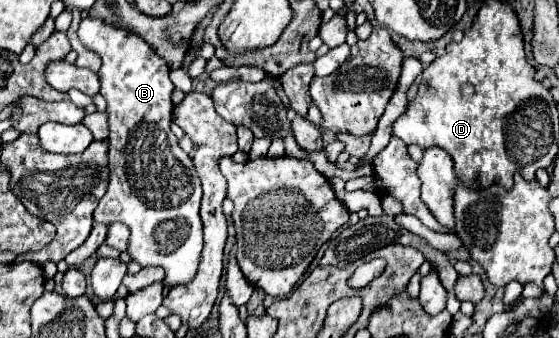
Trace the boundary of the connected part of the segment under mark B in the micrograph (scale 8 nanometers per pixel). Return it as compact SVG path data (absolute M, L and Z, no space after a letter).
M86 16L78 36L86 48L102 56L100 94L108 102L110 124L110 184L94 212L94 222L124 222L132 230L128 244L132 260L140 266L164 268L170 288L184 284L194 278L202 252L202 220L198 214L202 186L192 158L178 146L178 138L170 130L174 84L166 62L140 34L110 26L100 18Z

